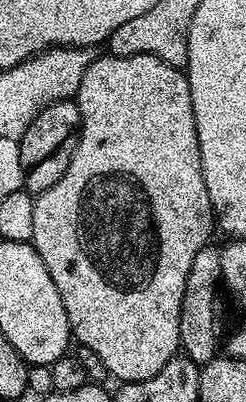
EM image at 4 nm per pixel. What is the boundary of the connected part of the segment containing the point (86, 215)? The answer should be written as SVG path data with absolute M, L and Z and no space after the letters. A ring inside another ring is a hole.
M103 54L91 62L88 70L84 70L84 78L78 87L76 99L82 119L78 145L72 154L72 162L64 178L60 178L56 186L37 193L34 201L36 215L32 225L34 231L32 243L40 254L44 266L48 266L48 274L52 274L52 282L56 282L56 290L60 290L60 302L64 302L64 310L68 314L73 339L81 347L100 354L100 359L103 360L104 366L108 366L110 375L115 381L117 379L118 382L147 380L160 374L160 370L164 370L167 362L173 356L179 355L180 306L184 302L184 286L188 282L188 274L192 270L196 254L200 254L200 250L211 243L210 235L216 232L214 207L208 198L208 186L204 186L204 170L200 158L196 118L192 110L190 83L183 69L174 68L155 56Z

